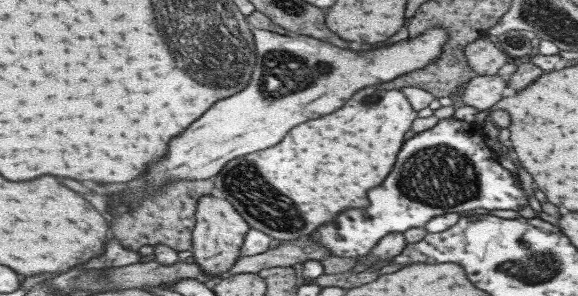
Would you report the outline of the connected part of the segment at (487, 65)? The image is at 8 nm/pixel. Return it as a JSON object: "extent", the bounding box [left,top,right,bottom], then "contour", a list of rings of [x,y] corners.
{"extent":[463,34,510,76],"contour":[[[486,34],[466,44],[463,51],[468,67],[479,76],[495,75],[510,60],[506,54],[489,41]]]}

